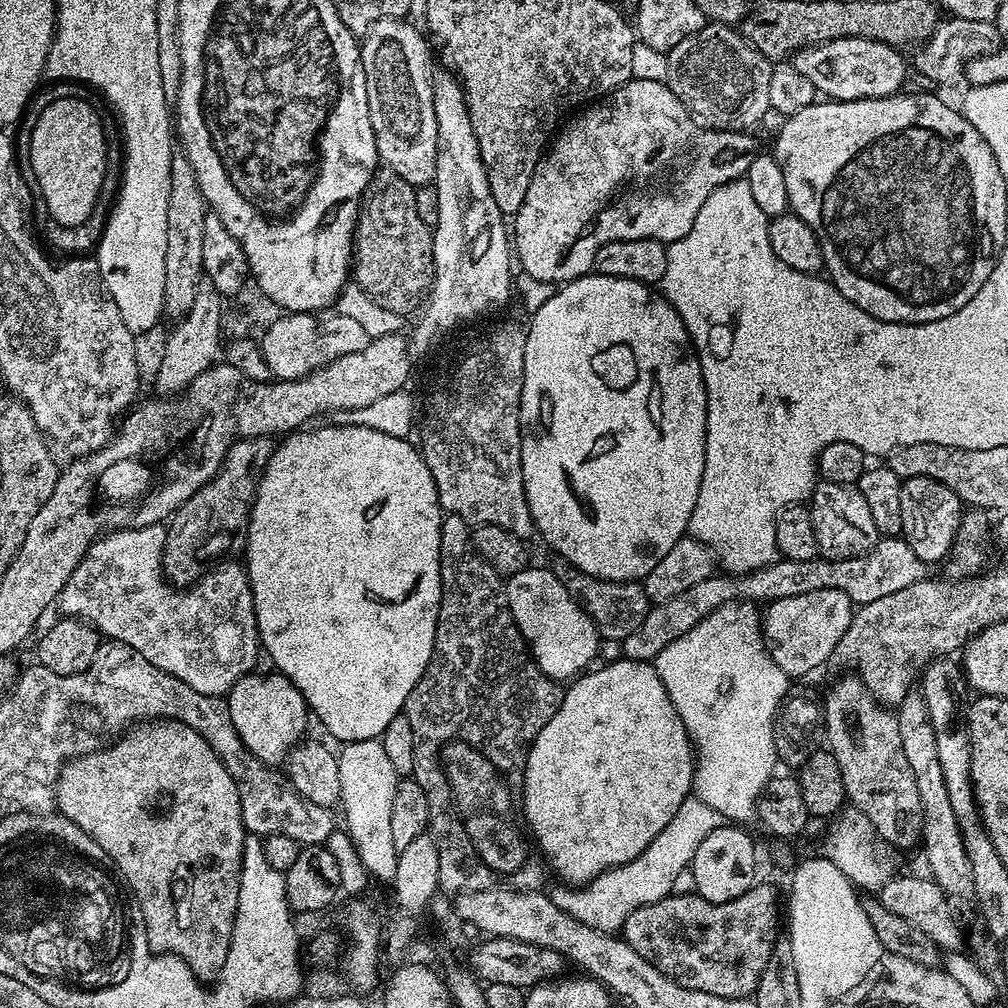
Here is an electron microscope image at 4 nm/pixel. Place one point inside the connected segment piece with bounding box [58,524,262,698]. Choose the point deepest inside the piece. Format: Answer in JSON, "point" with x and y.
{"point":[206,635]}

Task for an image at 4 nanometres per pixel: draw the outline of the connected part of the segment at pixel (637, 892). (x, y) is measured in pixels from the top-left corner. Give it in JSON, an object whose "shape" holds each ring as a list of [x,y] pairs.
{"shape":[[[689,795],[682,806],[678,806],[678,814],[670,818],[666,830],[662,830],[662,834],[658,834],[658,838],[654,838],[654,842],[650,842],[650,846],[646,846],[638,858],[617,868],[599,872],[583,886],[551,889],[550,895],[562,905],[566,914],[578,918],[578,922],[586,922],[586,926],[594,926],[603,932],[619,933],[626,918],[630,918],[636,908],[668,897],[674,886],[674,878],[691,865],[698,846],[702,846],[706,837],[714,834],[714,830],[721,828],[724,823],[724,816],[718,814],[718,810],[706,806],[706,802],[699,800],[696,795]]]}

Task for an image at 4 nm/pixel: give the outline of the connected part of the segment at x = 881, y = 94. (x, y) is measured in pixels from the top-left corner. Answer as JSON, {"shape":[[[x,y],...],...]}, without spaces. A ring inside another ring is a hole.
{"shape":[[[838,38],[837,40],[831,40],[830,42],[826,42],[825,44],[815,44],[814,46],[810,46],[809,48],[803,48],[802,51],[796,53],[795,56],[791,57],[790,67],[794,70],[798,70],[798,74],[803,74],[806,78],[810,78],[810,82],[814,82],[814,86],[816,87],[817,93],[821,97],[831,98],[834,100],[881,100],[882,98],[886,98],[887,96],[895,96],[897,93],[901,91],[905,87],[904,84],[904,64],[906,68],[906,60],[904,60],[899,51],[897,49],[892,48],[889,44],[883,44],[882,42],[878,42],[877,40],[867,40],[866,38]]]}

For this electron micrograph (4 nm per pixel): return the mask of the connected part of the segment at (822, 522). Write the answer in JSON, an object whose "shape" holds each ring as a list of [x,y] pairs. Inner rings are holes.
{"shape":[[[830,481],[817,483],[810,497],[810,511],[814,522],[814,534],[818,538],[818,553],[825,560],[849,560],[855,556],[863,556],[876,545],[878,533],[874,526],[874,517],[870,514],[870,506],[866,506],[866,498],[851,484],[835,484]]]}

